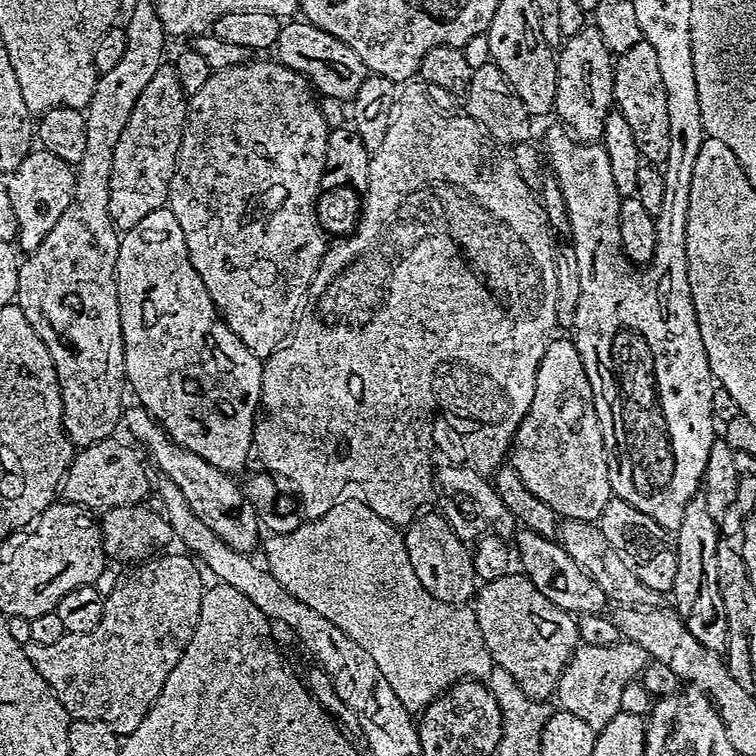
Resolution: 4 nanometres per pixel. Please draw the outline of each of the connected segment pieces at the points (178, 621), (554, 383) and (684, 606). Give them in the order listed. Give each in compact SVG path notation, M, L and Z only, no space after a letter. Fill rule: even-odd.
M183 551L171 552L129 563L121 571L114 588L104 598L102 622L98 622L94 630L65 632L58 642L49 644L31 640L24 645L26 658L30 658L34 670L38 670L38 674L42 674L44 681L52 687L72 720L101 720L109 724L117 736L123 738L130 735L138 730L138 722L146 718L162 686L166 686L170 670L178 666L178 658L182 658L198 626L206 583L200 577L201 565L191 555Z
M549 339L546 354L542 354L542 362L538 366L534 402L530 402L530 410L516 429L512 450L511 467L518 470L534 498L546 502L546 506L551 508L564 504L562 514L565 519L599 521L606 502L613 499L608 473L608 455L604 449L604 435L598 422L598 410L594 406L590 378L586 374L582 354L578 354L576 349L575 339Z
M697 494L690 498L686 504L686 514L682 514L682 522L674 529L676 538L676 557L678 558L678 570L674 570L674 582L670 589L671 603L674 610L684 619L684 624L710 650L723 653L728 647L728 619L726 618L726 606L729 601L724 597L720 589L720 540L722 533L717 528L714 518L710 518L710 506L706 506L706 498Z

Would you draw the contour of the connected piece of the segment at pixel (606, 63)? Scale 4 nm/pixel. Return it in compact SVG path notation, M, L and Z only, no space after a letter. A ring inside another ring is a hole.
M595 26L581 28L578 34L569 36L563 41L556 64L558 66L558 90L554 105L555 115L558 114L565 120L563 123L577 140L599 141L604 135L606 118L614 111L616 98L614 92L616 61L606 38Z

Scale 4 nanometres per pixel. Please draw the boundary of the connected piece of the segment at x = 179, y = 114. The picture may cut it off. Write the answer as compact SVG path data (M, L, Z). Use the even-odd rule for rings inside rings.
M165 62L161 64L158 74L154 74L154 78L150 78L146 90L142 90L142 94L138 94L138 102L134 102L134 110L130 110L130 119L126 121L126 127L122 129L122 135L118 138L118 142L114 145L114 166L110 170L110 218L117 229L127 230L138 226L138 222L142 222L142 218L146 218L146 214L154 214L154 210L165 207L168 202L168 187L170 186L170 178L176 169L176 159L180 153L182 146L182 138L184 137L184 128L188 125L188 101L189 93L185 92L182 82L178 80L178 74L175 67L171 63Z

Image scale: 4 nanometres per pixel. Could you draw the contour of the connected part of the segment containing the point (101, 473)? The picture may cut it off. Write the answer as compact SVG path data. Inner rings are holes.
M117 438L99 440L93 444L85 444L73 455L72 464L68 468L62 481L63 499L82 504L93 510L107 510L118 505L139 504L147 501L148 496L148 468L144 465L145 457L131 448L131 443L123 444Z

